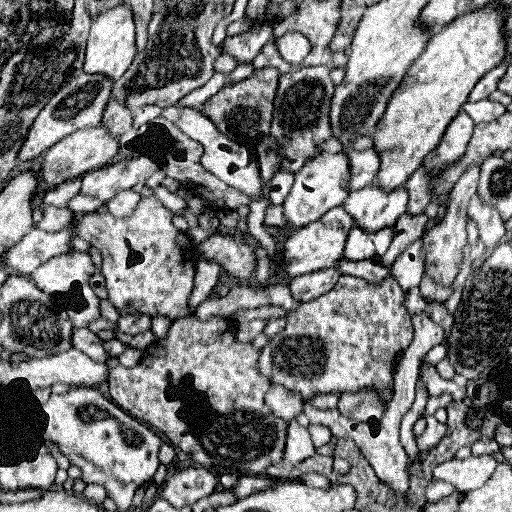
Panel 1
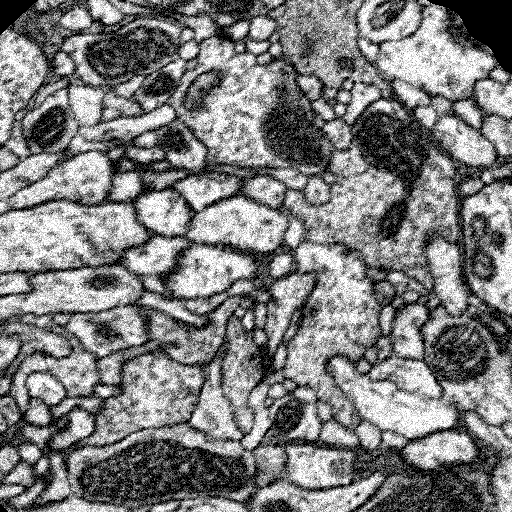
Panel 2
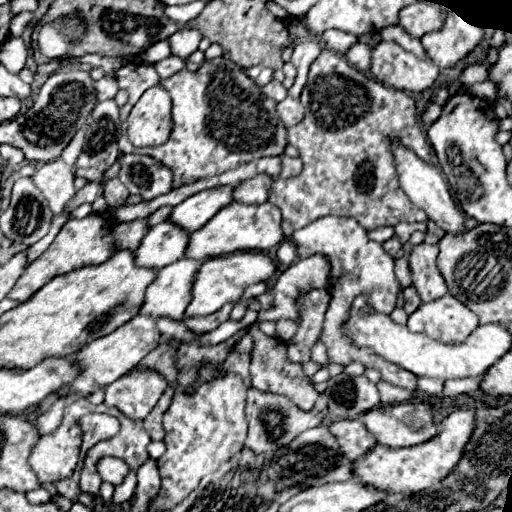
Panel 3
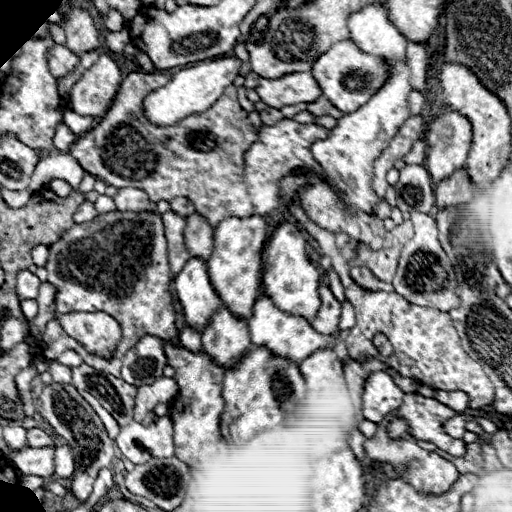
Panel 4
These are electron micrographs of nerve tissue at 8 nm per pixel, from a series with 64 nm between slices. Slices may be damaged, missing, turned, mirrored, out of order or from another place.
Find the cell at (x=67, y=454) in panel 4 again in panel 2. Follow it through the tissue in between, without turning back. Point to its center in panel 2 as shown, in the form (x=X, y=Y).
(x=76, y=19)

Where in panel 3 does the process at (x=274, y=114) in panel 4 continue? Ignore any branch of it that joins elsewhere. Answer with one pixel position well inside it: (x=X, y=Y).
(x=393, y=246)

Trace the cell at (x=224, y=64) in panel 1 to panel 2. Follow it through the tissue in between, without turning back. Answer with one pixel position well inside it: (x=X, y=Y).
(x=158, y=391)

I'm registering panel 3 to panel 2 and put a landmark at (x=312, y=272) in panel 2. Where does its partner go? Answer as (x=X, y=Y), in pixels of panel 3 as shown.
(x=317, y=252)

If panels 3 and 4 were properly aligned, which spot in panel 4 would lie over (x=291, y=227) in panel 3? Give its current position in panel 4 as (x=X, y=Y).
(x=249, y=214)

